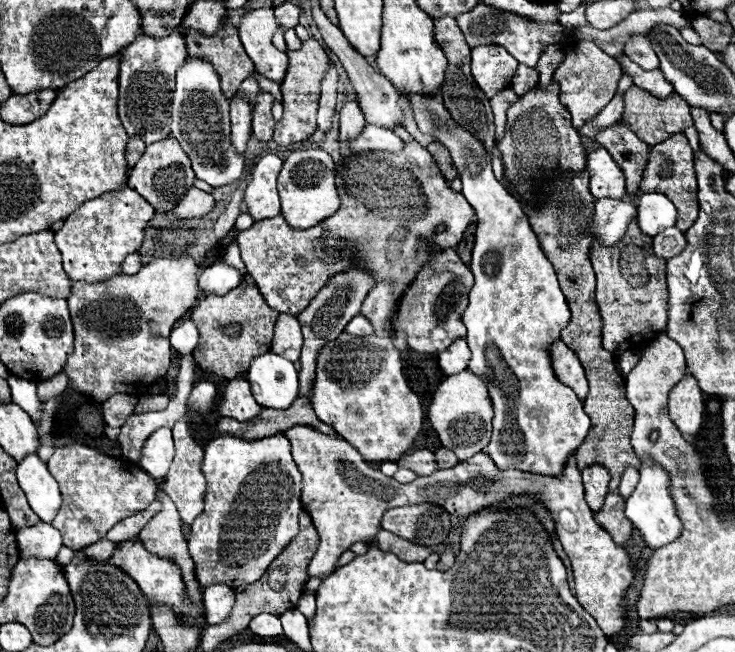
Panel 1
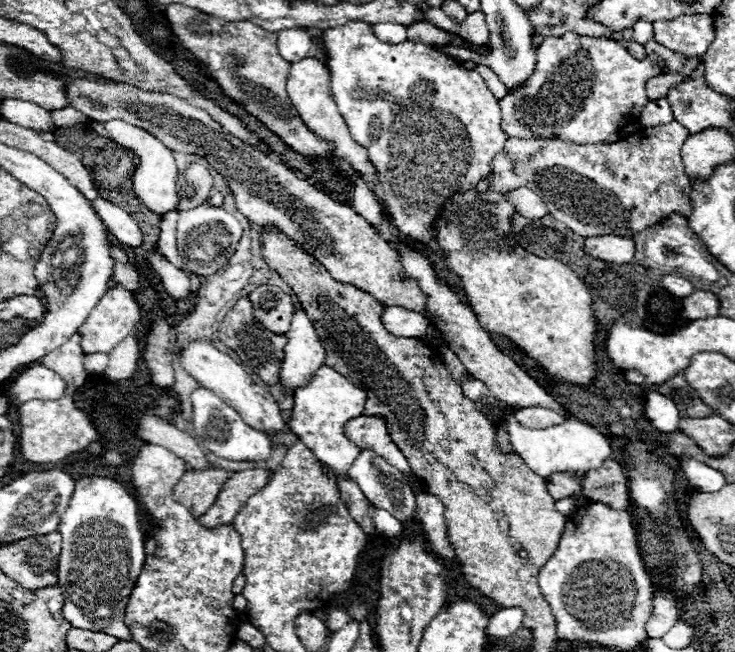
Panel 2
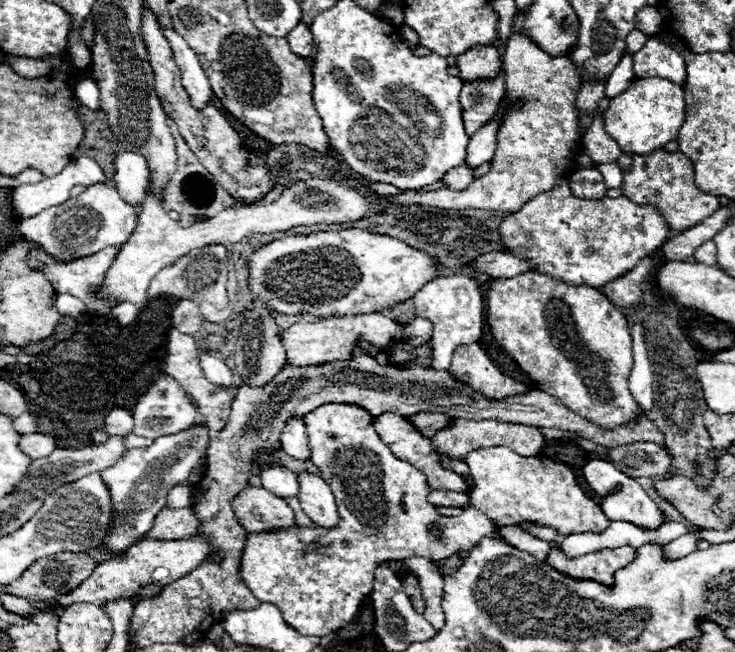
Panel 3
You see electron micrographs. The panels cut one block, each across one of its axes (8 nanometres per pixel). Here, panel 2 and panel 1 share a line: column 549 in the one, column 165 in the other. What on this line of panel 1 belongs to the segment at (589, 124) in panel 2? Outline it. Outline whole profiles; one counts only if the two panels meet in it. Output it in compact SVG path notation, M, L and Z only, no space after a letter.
M172 32L166 38L150 38L142 34L120 52L122 62L120 62L120 80L118 80L120 84L118 114L130 136L138 136L146 144L160 142L170 136L168 120L170 120L174 72L182 64L184 52L186 52L186 44L180 32Z

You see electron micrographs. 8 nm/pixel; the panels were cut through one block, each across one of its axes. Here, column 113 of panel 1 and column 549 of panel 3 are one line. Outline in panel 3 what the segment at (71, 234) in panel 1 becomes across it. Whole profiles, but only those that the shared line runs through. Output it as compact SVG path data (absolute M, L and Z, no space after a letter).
M558 180L550 192L534 196L526 202L518 212L508 214L500 226L500 242L512 256L522 256L522 260L530 260L534 270L546 276L554 276L556 280L566 280L566 284L590 284L594 288L604 286L608 280L614 280L634 268L640 258L648 256L656 248L660 248L670 238L670 226L658 208L650 204L634 204L626 196L620 198L602 198L602 200L582 200L574 198L568 186L568 180Z

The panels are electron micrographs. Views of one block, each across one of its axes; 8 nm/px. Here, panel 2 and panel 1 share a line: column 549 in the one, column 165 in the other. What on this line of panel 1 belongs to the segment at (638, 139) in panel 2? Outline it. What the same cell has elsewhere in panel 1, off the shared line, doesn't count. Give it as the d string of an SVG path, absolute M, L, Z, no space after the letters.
M166 138L162 142L154 142L146 146L146 152L140 156L140 160L132 166L128 186L136 190L140 196L144 196L156 210L168 210L194 182L194 170L190 166L190 158L180 148L180 144L174 138Z

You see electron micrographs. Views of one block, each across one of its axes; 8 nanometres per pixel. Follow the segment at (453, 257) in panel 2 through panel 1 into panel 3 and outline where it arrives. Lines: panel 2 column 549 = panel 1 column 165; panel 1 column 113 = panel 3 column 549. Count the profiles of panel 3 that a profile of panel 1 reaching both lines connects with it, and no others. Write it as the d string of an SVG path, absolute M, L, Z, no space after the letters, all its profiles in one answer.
M526 272L526 274L514 276L514 278L492 280L488 296L486 296L486 304L488 304L488 326L490 326L492 336L514 358L514 362L532 378L532 382L536 384L538 390L544 390L544 392L550 392L552 396L558 396L558 400L562 400L562 404L566 404L566 408L570 408L572 412L578 412L578 416L582 414L588 420L594 420L594 424L598 424L600 428L618 428L622 424L628 424L630 420L636 420L636 416L640 416L644 412L628 390L628 374L632 368L632 338L630 338L630 330L628 330L628 320L600 290L590 288L590 286L568 286L556 278L550 278L550 276Z

